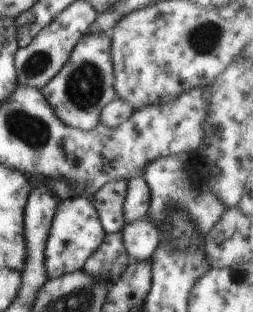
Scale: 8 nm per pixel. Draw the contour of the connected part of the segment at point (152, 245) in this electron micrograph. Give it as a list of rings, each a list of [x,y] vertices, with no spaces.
[[[147,217],[126,223],[121,231],[125,249],[133,262],[147,262],[160,244],[156,225]]]

